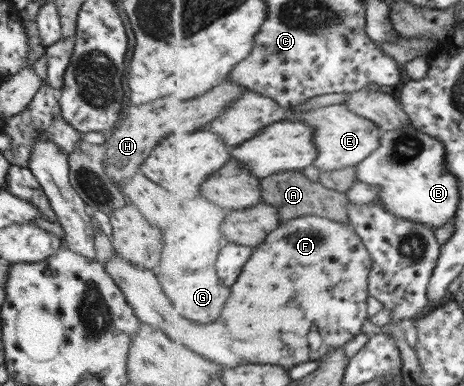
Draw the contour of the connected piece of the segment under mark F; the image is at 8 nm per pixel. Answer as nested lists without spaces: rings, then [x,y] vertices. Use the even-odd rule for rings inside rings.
[[[319,215],[292,219],[283,222],[254,249],[252,262],[248,262],[236,286],[232,286],[232,296],[222,316],[214,324],[206,326],[187,320],[182,310],[172,310],[168,297],[148,269],[133,266],[116,252],[101,264],[110,279],[119,286],[140,323],[160,329],[174,343],[182,340],[190,350],[224,364],[225,368],[265,364],[290,369],[300,363],[326,359],[330,351],[344,347],[361,333],[366,318],[370,318],[369,290],[354,290],[350,296],[350,290],[332,290],[326,280],[332,276],[332,270],[328,268],[344,268],[342,264],[350,264],[354,252],[360,252],[360,260],[356,258],[356,262],[366,260],[368,252],[364,240],[352,222],[342,224]],[[314,326],[322,338],[317,351],[310,350],[309,346],[306,348],[306,336]]]

